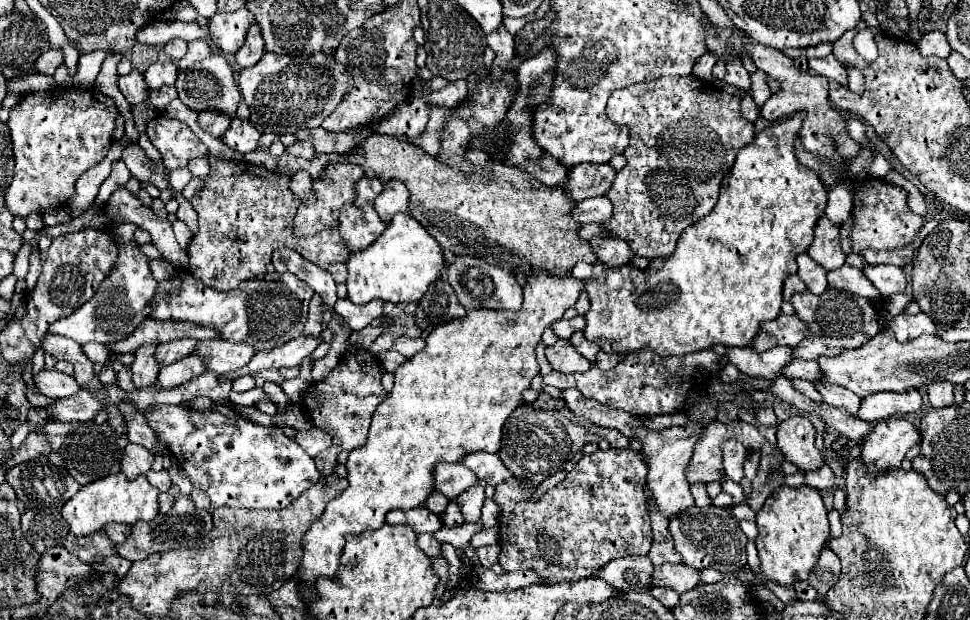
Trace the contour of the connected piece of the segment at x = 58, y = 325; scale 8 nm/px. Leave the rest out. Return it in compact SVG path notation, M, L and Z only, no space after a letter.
M134 239L128 245L118 245L118 251L120 259L116 271L112 273L112 279L106 279L100 285L100 291L70 317L52 323L52 335L74 339L80 345L88 341L114 343L128 337L134 331L134 327L148 317L148 299L152 299L152 291L156 291L156 279L150 273L148 257L138 251L138 243Z

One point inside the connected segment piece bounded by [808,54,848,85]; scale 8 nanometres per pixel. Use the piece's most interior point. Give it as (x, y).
(829, 66)

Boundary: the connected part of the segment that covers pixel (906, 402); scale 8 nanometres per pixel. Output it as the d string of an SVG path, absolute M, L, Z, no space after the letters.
M916 389L906 393L880 393L880 395L870 395L862 399L858 417L862 421L874 423L892 415L906 415L906 413L918 411L920 405L922 405L922 397Z

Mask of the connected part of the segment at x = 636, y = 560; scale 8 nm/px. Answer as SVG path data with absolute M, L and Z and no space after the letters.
M626 557L626 559L614 559L612 563L606 563L596 571L598 579L604 579L614 589L620 591L634 591L640 587L650 587L648 579L652 579L652 561L648 557Z

